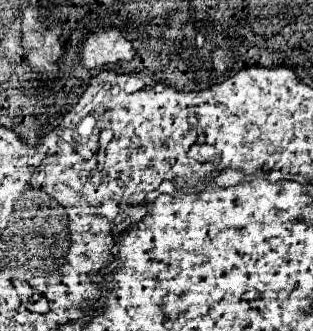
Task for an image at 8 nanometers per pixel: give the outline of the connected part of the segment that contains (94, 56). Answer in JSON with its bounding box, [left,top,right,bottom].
[81,28,135,68]

